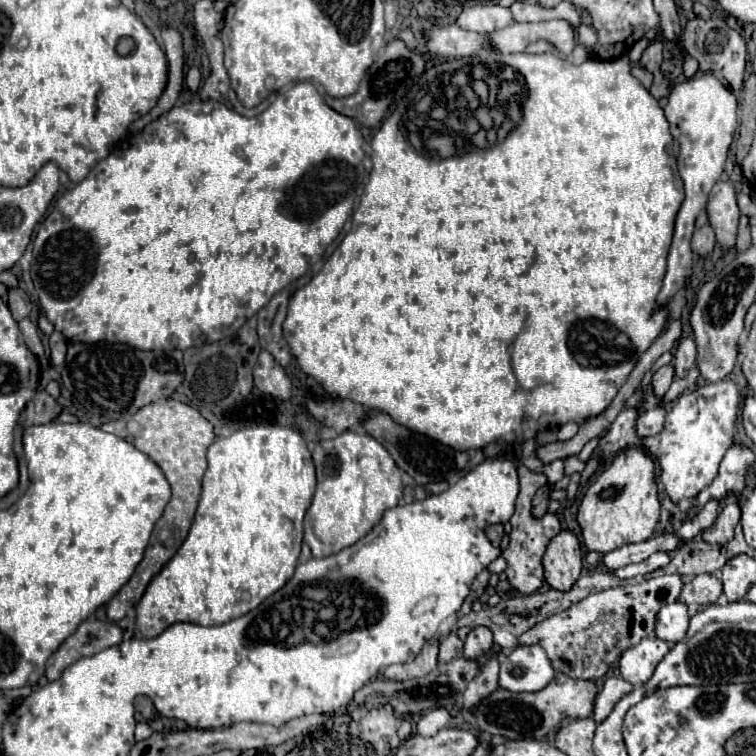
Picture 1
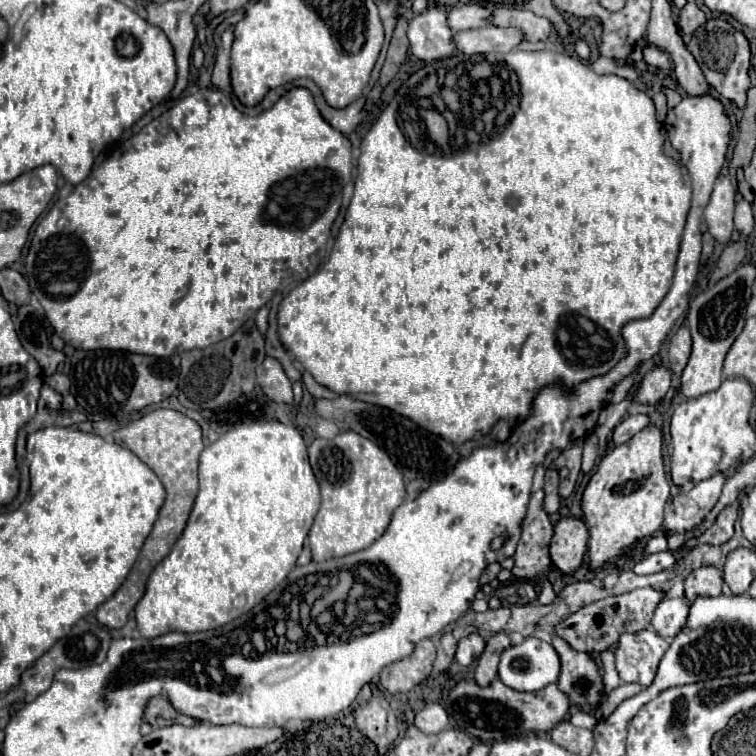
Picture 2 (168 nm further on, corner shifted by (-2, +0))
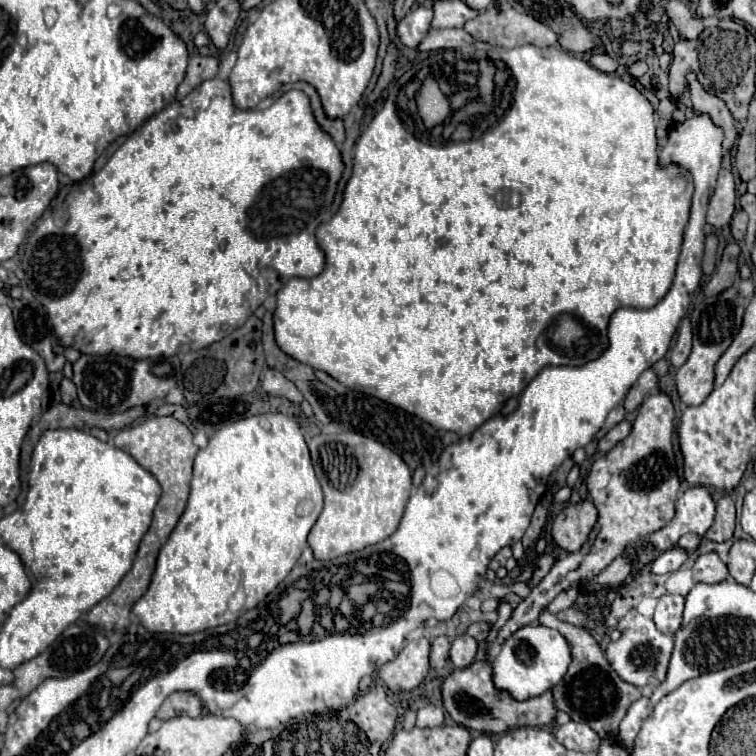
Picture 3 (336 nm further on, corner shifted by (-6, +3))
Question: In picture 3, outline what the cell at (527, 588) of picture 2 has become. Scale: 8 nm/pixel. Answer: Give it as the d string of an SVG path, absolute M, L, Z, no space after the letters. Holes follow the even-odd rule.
M543 610L539 614L539 624L559 630L571 646L571 658L573 658L571 666L569 666L567 674L563 676L563 680L553 688L557 708L567 712L571 716L571 720L589 724L601 738L607 738L611 732L617 730L617 726L623 720L629 704L641 698L639 688L627 684L625 680L621 680L617 676L617 672L607 662L601 646L597 644L597 640L587 630L573 626L573 624L567 624L567 622L561 622L559 618L555 618L547 610Z

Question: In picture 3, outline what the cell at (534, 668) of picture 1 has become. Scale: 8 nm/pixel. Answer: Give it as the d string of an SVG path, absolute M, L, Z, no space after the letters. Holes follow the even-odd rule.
M523 626L503 642L499 656L493 662L493 682L499 690L507 690L517 700L527 700L553 688L565 676L569 662L569 644L557 630L545 626Z

